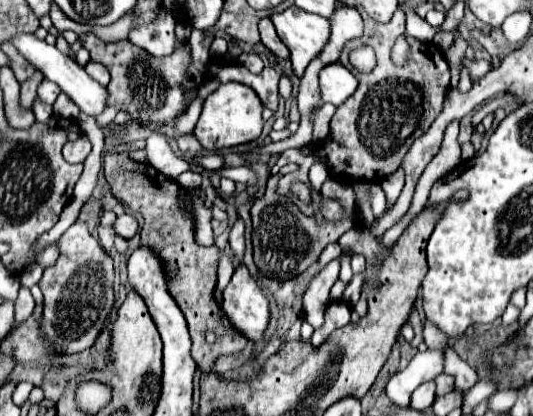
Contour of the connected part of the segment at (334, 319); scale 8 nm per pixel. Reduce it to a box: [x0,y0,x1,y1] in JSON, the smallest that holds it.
[311,303,351,347]

